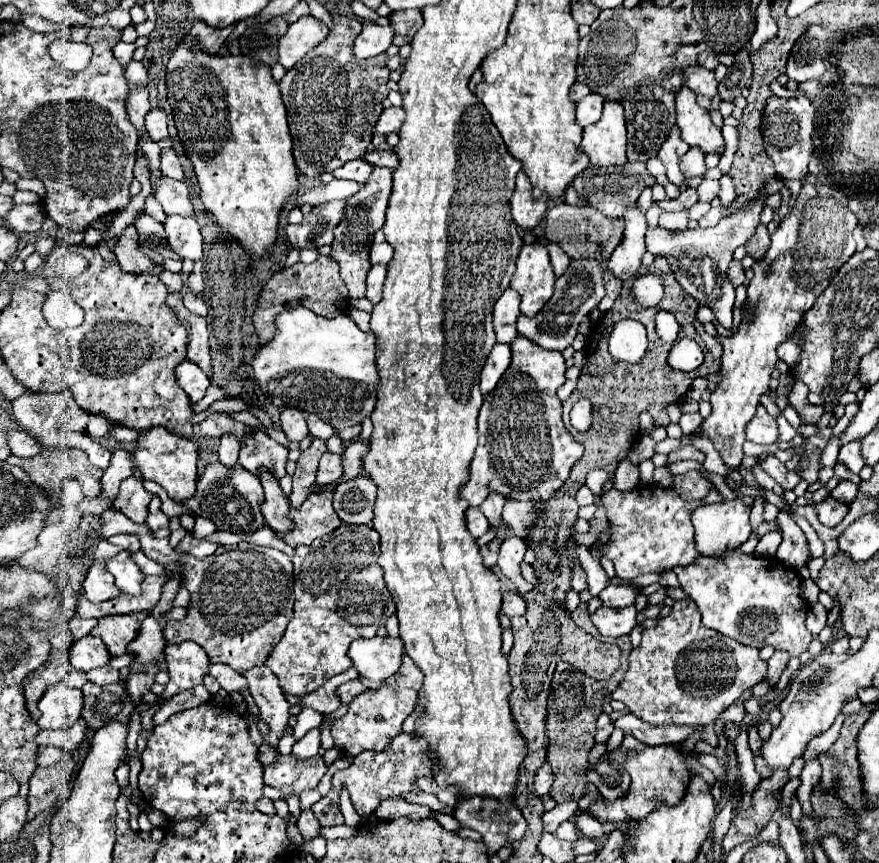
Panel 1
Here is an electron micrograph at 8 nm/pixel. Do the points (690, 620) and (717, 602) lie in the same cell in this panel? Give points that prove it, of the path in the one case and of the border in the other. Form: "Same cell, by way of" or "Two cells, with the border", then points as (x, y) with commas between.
Two cells, with the border (692, 600), (698, 606), (702, 623), (706, 627), (714, 629), (714, 631), (730, 637), (730, 639), (734, 639)

